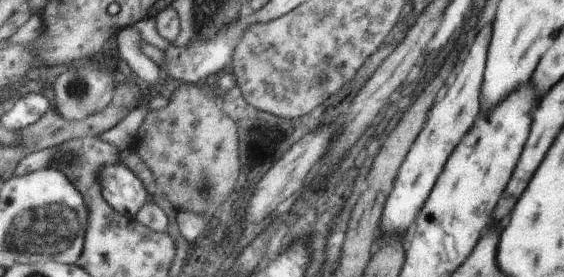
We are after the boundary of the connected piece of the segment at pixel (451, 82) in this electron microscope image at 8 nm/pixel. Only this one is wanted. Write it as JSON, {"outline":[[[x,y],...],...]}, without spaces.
{"outline":[[[489,23],[478,29],[475,35],[471,35],[469,44],[462,51],[461,58],[453,75],[447,81],[448,87],[445,95],[443,95],[441,101],[437,101],[437,103],[430,107],[430,115],[427,115],[425,125],[423,125],[422,130],[419,131],[417,137],[414,139],[413,145],[407,150],[405,161],[398,167],[397,177],[394,179],[390,195],[386,199],[385,209],[382,211],[381,223],[377,235],[381,235],[381,233],[405,233],[405,231],[409,230],[413,218],[417,215],[425,199],[427,199],[429,190],[433,187],[437,175],[439,175],[445,160],[449,157],[449,153],[453,151],[453,147],[457,145],[461,137],[468,132],[473,120],[481,113],[481,87],[483,85],[481,77],[485,77],[485,71],[483,71],[485,67],[483,65],[485,65],[485,53],[487,53],[487,45],[489,45],[489,35],[491,35],[491,25]]]}

